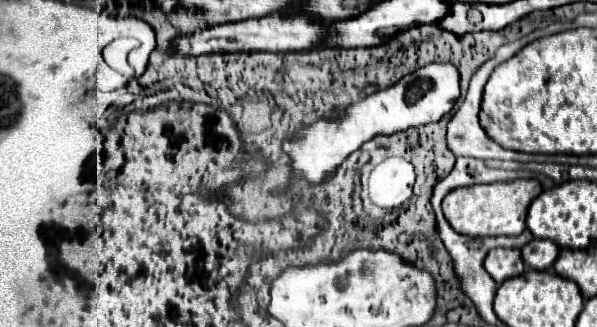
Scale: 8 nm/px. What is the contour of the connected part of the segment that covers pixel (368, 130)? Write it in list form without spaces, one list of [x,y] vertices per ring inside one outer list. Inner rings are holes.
[[[451,62],[427,64],[401,78],[395,86],[375,92],[353,106],[347,106],[339,116],[323,118],[307,128],[301,128],[295,140],[285,140],[283,148],[291,156],[293,174],[303,176],[311,184],[319,184],[329,178],[351,152],[355,152],[375,134],[395,134],[407,130],[409,126],[425,126],[431,122],[439,122],[445,114],[453,110],[459,96],[461,90],[457,66]]]

